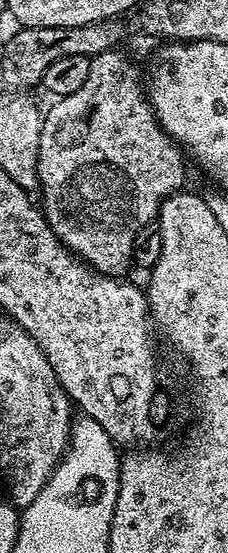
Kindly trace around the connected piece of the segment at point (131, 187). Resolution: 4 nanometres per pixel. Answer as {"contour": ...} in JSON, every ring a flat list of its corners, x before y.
{"contour":[[110,51,100,53,89,58,91,71,87,71,87,80,83,82,83,87,75,91,75,95,56,98,52,102,49,113,44,114,41,123,41,134,37,144,37,183,39,194,39,205,45,214,47,223,51,231,68,248,70,253,77,254,85,264,91,266,95,272,107,277,121,277,133,265,133,248,135,247,135,235,143,231,143,227,154,224,157,220,157,213,161,209,163,202,173,193,180,193,186,188,185,185,185,161,182,150,161,130,161,124,157,121,157,114,149,106,146,86,143,84,143,73,137,70,137,65,129,57,117,53,121,51]]}

